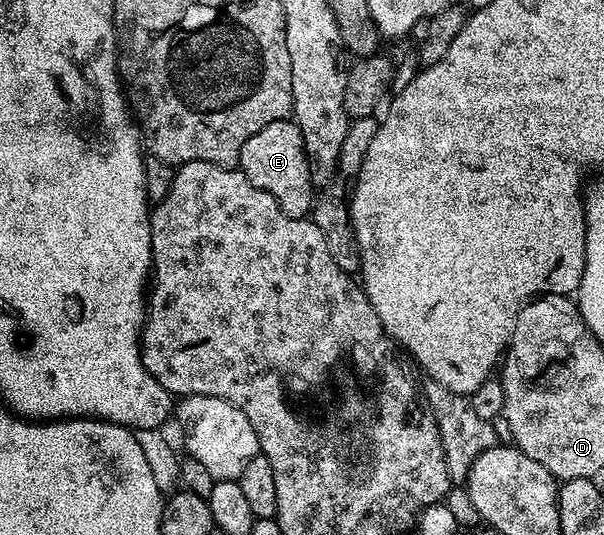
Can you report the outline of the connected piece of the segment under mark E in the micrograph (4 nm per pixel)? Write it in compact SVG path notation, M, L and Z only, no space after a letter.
M284 120L265 124L261 132L249 136L245 140L245 148L241 148L238 169L261 192L269 192L273 200L293 219L308 217L314 207L315 185L311 181L311 169L308 168L307 153L304 150L304 137L293 120Z

